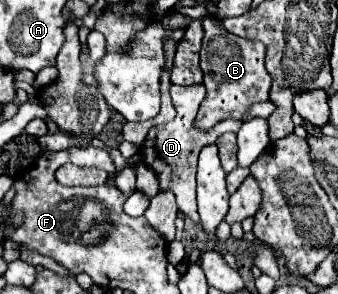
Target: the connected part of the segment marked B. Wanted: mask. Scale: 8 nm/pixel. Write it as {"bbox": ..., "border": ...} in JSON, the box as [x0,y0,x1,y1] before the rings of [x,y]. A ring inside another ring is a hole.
{"bbox":[197,16,271,128],"border":[[[207,16],[203,20],[203,44],[201,44],[201,70],[207,96],[201,102],[197,124],[199,128],[211,128],[211,124],[225,118],[241,118],[255,102],[265,102],[271,88],[271,76],[265,70],[265,46],[255,40],[239,38],[231,32],[223,32],[219,22]]]}

